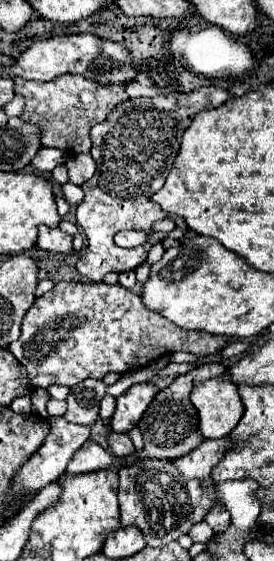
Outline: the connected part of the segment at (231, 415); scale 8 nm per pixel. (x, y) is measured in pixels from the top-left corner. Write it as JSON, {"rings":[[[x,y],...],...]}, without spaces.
{"rings":[[[228,372],[196,384],[190,400],[198,410],[200,434],[204,438],[228,436],[244,412],[240,394],[232,378],[228,378]]]}

